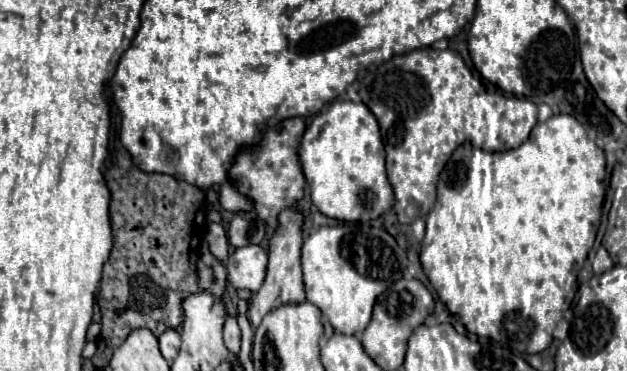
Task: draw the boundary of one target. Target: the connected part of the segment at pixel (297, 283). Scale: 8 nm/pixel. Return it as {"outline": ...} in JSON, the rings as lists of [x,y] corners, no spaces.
{"outline":[[[284,210],[280,214],[280,228],[270,240],[270,262],[268,272],[262,288],[256,292],[256,296],[250,298],[248,316],[252,324],[260,324],[262,318],[272,312],[276,306],[286,304],[300,304],[306,300],[304,296],[304,284],[302,284],[302,268],[300,268],[300,248],[302,248],[302,214],[298,210]]]}

